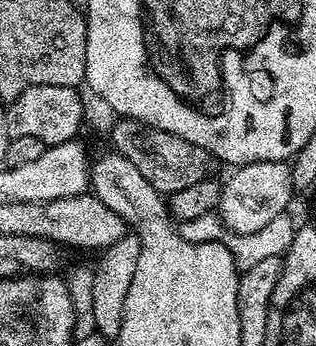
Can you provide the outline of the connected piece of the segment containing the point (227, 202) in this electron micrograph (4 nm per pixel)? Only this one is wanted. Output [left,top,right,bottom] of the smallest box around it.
[217,160,295,235]

